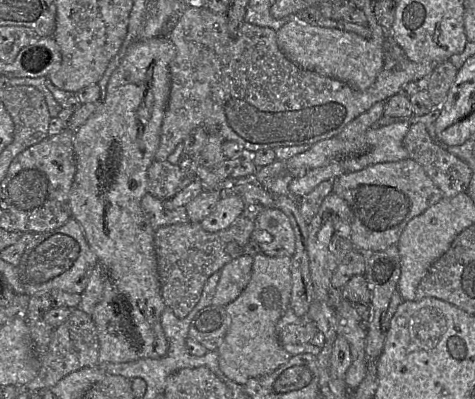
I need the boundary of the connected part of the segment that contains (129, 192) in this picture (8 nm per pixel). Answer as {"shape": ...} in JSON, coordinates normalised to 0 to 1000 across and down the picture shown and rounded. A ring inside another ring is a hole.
{"shape":[[[352,90],[297,98],[278,108],[232,190],[215,263],[156,331],[160,431],[145,506],[149,539],[171,564],[204,647],[192,702],[211,667],[213,739],[189,789],[204,827],[208,912],[263,910],[299,897],[335,900],[354,880],[354,855],[339,817],[339,787],[349,767],[333,692],[324,622],[326,576],[295,509],[303,486],[312,484],[309,426],[324,401],[337,356],[339,313],[360,223],[356,160],[368,138],[368,113]]]}

